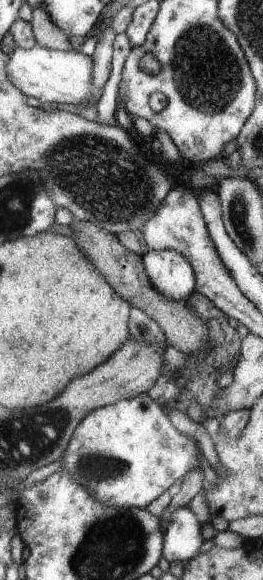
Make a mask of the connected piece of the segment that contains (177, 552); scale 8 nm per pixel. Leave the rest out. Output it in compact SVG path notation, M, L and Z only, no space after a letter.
M188 505L180 506L172 512L163 528L163 542L163 557L169 564L186 564L200 554L205 542L202 524Z

